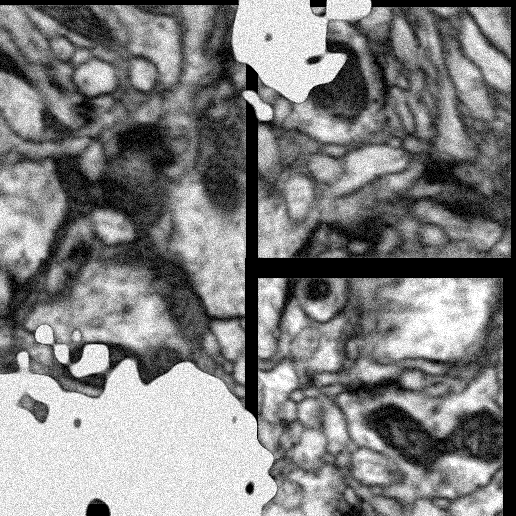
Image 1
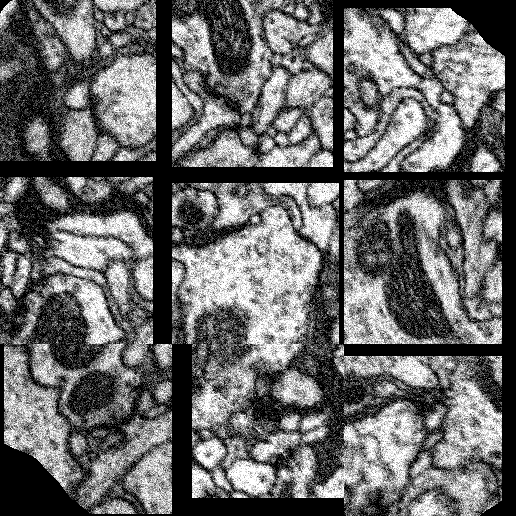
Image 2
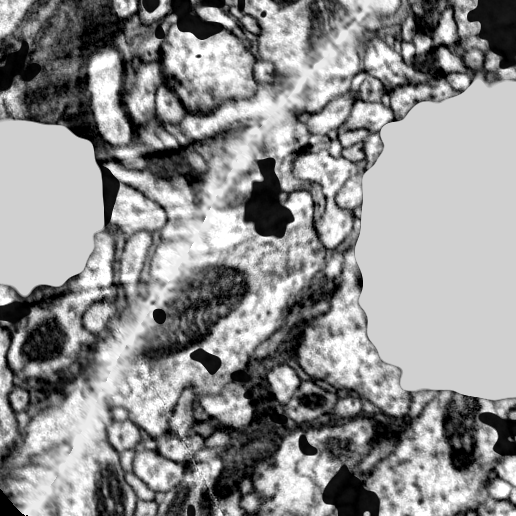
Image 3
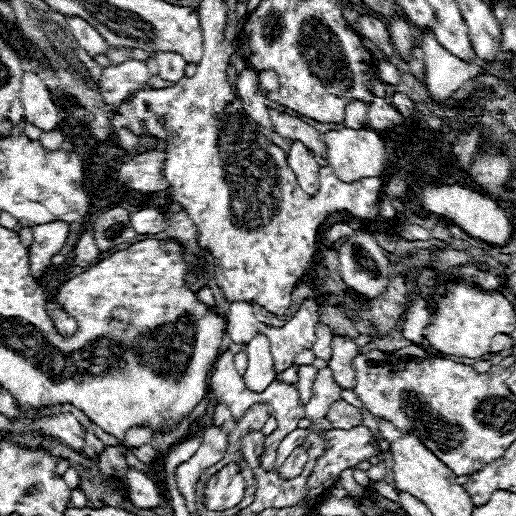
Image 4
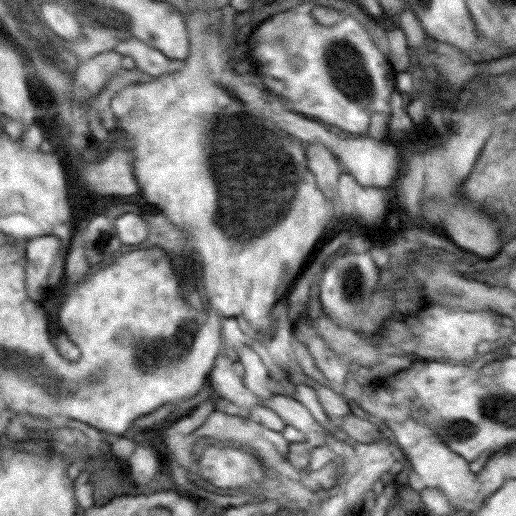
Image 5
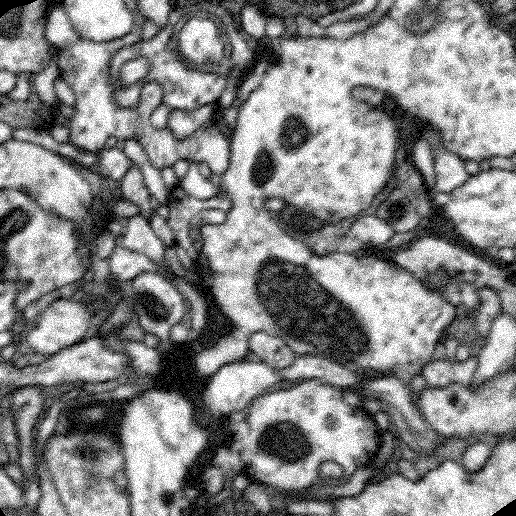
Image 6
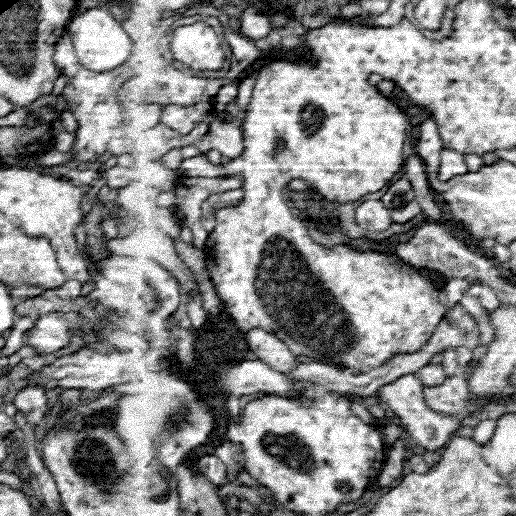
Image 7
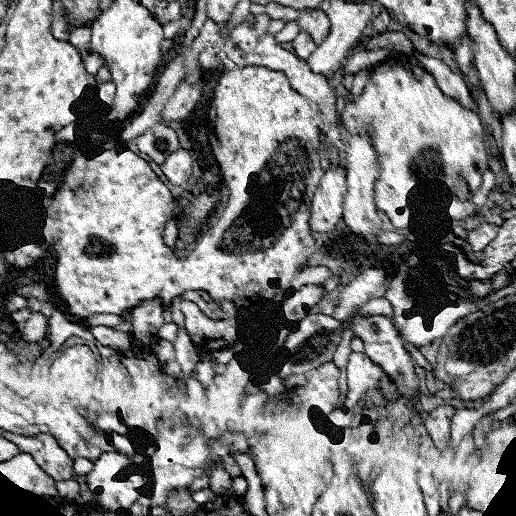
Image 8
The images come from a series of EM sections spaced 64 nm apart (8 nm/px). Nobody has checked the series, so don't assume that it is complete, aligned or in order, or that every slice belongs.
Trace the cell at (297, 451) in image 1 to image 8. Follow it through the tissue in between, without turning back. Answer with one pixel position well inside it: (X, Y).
(224, 396)

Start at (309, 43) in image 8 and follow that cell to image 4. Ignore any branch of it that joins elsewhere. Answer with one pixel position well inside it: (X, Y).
(172, 66)

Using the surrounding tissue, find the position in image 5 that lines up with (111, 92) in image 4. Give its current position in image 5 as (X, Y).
(87, 85)

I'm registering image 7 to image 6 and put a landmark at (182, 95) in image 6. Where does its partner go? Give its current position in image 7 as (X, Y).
(174, 95)

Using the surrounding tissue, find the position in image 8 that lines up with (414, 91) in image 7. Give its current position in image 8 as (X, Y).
(41, 158)

